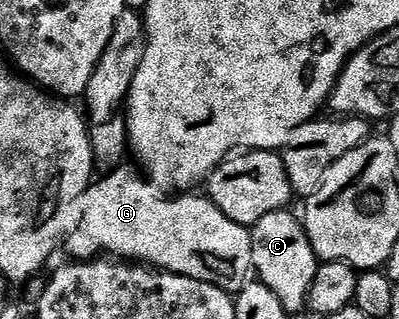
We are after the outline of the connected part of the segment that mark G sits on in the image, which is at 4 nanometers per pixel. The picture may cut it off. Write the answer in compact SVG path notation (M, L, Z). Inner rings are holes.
M127 170L96 178L84 193L83 216L75 232L73 227L65 239L72 260L90 261L104 255L119 261L134 261L174 275L193 277L193 281L212 283L228 293L238 292L252 278L253 249L248 228L229 221L202 194L179 193L168 197L153 189L138 170Z

